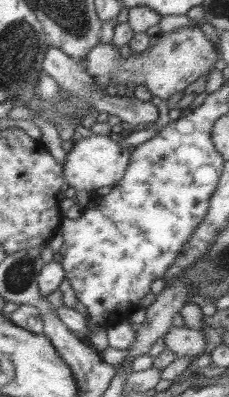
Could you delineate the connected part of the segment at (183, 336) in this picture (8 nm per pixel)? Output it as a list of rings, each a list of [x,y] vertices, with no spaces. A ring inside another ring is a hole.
[[[170,325],[165,333],[165,347],[176,354],[176,357],[198,356],[206,347],[206,338],[201,331],[189,327],[177,327]]]

